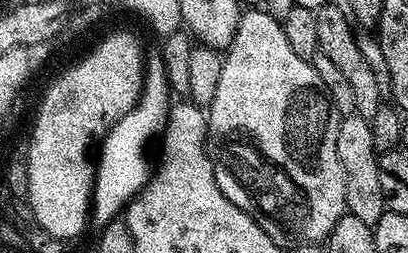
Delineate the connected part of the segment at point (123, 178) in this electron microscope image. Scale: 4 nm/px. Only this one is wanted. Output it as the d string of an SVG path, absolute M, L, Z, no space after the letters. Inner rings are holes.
M147 48L144 53L144 76L142 93L134 106L125 113L116 124L110 127L100 146L100 156L96 161L96 176L91 204L91 222L101 227L115 220L131 198L146 186L146 144L150 140L161 138L166 128L168 111L172 104L172 90L168 75L165 73L165 61L161 48ZM102 152L102 157L101 157Z

